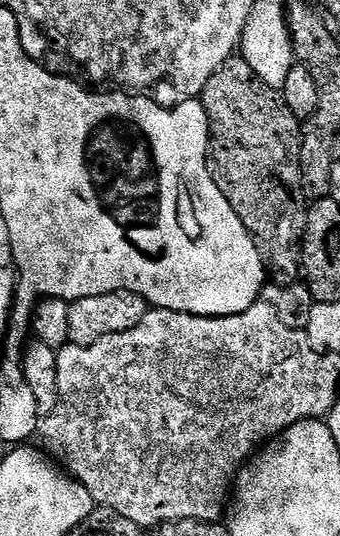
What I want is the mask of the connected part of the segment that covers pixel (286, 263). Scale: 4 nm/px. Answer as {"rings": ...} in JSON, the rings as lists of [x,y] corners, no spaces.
{"rings":[[[240,55],[229,57],[220,71],[208,79],[208,87],[204,87],[200,100],[210,124],[210,150],[206,162],[212,183],[220,187],[232,211],[236,211],[240,223],[244,223],[252,235],[269,280],[281,287],[295,284],[302,272],[302,237],[306,234],[308,208],[308,200],[302,194],[304,170],[302,125],[299,117],[286,105],[281,92],[268,87],[268,83],[264,83],[264,79],[260,79]]]}

